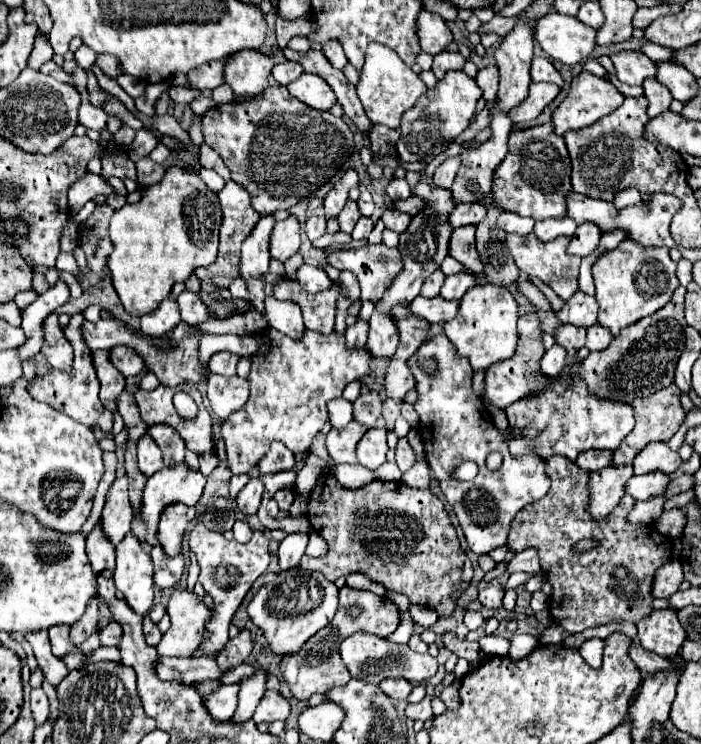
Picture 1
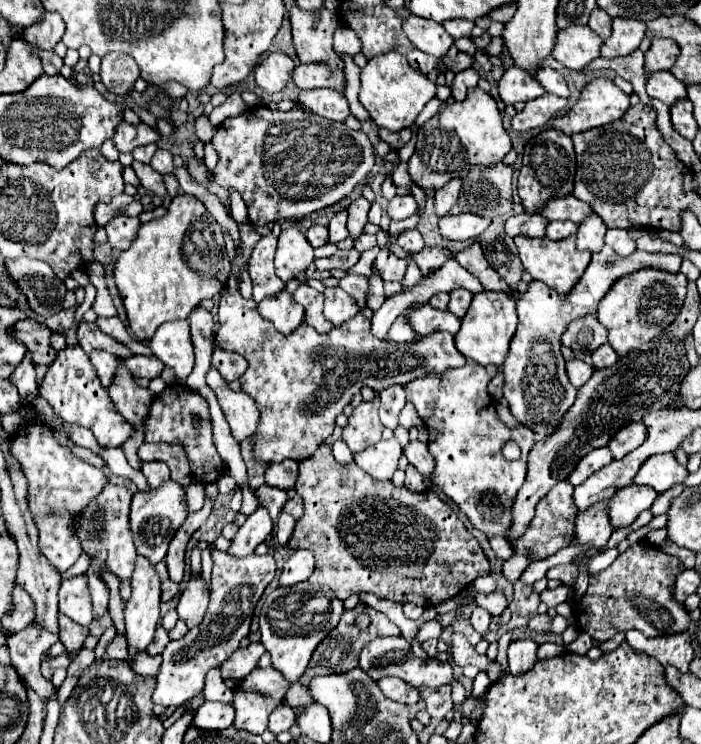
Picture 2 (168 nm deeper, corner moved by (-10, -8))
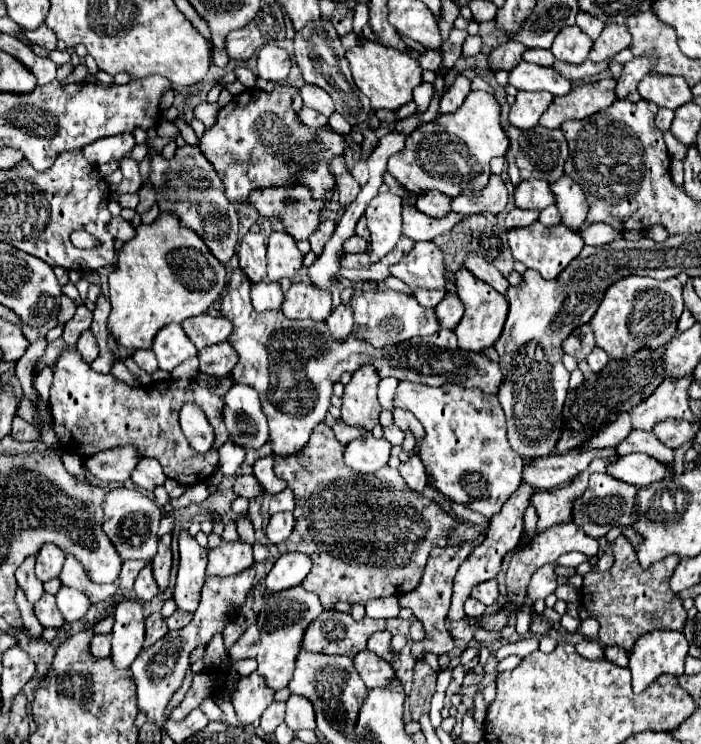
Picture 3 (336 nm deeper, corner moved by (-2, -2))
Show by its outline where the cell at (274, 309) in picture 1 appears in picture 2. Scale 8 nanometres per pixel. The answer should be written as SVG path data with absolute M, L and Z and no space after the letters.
M286 290L272 300L262 300L258 304L258 310L282 334L292 334L298 326L304 324L304 308L296 304L292 300L292 294L288 294Z

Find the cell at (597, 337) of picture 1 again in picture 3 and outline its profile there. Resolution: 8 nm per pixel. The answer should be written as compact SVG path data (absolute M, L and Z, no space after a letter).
M594 348L592 350L592 354L586 358L586 362L590 364L590 368L592 368L592 372L600 372L606 364L608 364L608 354L604 354L604 350L598 350L598 348Z

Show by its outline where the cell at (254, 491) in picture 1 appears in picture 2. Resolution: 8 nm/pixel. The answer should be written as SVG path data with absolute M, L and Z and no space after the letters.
M260 504L240 526L238 534L232 540L230 554L234 556L248 556L254 552L254 548L266 540L266 536L272 532L272 520L268 516L268 510Z

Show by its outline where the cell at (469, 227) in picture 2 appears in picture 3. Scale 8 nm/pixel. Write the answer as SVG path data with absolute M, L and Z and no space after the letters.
M402 206L402 234L414 242L430 242L462 220L464 216L456 212L448 214L448 218L428 218L426 214L420 214L414 206Z

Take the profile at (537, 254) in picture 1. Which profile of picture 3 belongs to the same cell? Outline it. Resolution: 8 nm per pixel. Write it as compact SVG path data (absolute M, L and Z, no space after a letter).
M532 222L526 228L512 228L508 230L508 244L510 250L514 254L514 258L522 264L526 264L532 270L538 270L544 278L548 280L556 280L560 276L560 272L580 254L580 250L584 248L584 240L576 230L570 230L564 224L558 226L544 226L542 222Z

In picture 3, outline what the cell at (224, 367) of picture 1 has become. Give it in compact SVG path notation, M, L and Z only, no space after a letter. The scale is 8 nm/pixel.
M228 342L206 346L200 354L200 370L210 376L224 376L230 374L232 368L238 364L238 354Z

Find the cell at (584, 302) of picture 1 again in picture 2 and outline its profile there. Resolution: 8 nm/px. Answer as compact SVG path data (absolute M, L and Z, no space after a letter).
M594 314L574 320L568 330L562 334L562 344L572 350L594 352L608 340L608 330L598 322Z

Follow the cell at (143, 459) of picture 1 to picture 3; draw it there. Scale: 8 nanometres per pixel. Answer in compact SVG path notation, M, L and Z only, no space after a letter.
M142 458L136 464L136 468L130 474L130 480L148 492L152 492L156 486L162 486L166 482L164 472L160 470L160 464L152 462L150 458Z

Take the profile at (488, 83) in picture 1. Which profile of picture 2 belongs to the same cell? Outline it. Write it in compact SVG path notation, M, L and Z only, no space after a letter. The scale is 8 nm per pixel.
M510 66L504 70L498 82L498 94L506 106L514 106L518 102L528 102L536 96L542 96L544 88L540 88L538 80L530 78L526 72L520 72L516 66Z

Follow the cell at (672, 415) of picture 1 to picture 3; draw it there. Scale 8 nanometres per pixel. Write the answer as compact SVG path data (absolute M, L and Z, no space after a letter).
M594 460L590 464L590 468L586 472L582 472L582 474L578 474L576 480L570 486L566 486L566 488L554 488L554 490L548 490L548 492L538 492L536 496L532 496L532 504L538 510L536 534L542 534L550 526L570 522L572 520L572 506L568 506L568 502L576 494L584 494L584 490L588 488L590 474L596 472L596 470L606 472L606 466L610 462L612 460Z

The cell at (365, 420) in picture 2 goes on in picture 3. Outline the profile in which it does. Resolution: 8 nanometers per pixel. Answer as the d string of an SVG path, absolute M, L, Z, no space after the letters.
M364 364L352 372L352 380L342 394L342 420L350 426L372 430L378 424L380 402L376 396L380 376L372 364Z

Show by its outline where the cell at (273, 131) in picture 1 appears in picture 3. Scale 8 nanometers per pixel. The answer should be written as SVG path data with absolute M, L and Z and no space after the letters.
M282 84L272 92L248 88L232 104L220 110L216 124L200 138L200 150L224 180L226 198L230 202L246 202L254 188L292 186L290 176L296 172L302 174L300 184L310 188L312 198L320 198L324 190L334 190L328 162L332 162L334 156L344 154L346 142L336 132L320 132L316 136L310 128L300 124L292 110L296 92L296 88Z

